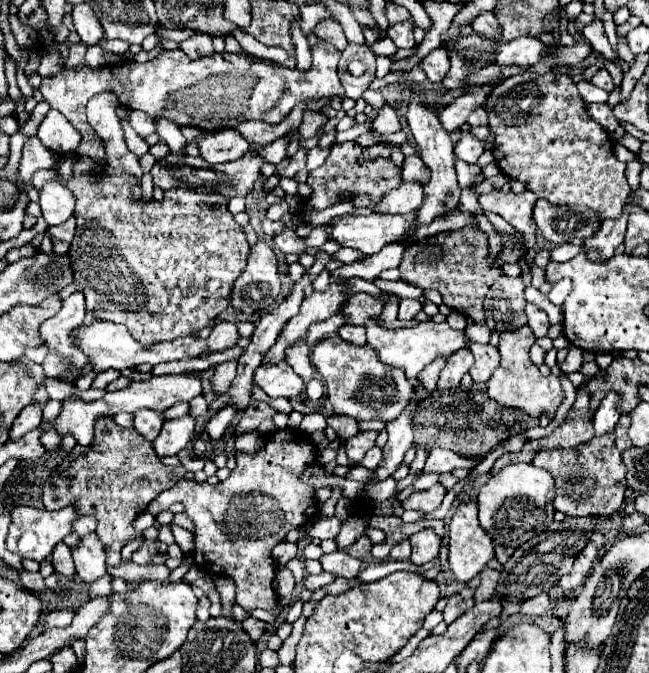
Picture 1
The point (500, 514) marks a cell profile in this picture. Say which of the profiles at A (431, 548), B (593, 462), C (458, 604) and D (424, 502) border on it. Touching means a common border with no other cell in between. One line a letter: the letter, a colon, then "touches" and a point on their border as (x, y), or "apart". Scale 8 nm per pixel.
A: apart
B: touches (553, 481)
C: apart
D: apart

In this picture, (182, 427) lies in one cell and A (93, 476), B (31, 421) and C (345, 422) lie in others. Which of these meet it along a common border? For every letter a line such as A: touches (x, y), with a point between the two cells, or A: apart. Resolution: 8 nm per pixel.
A: touches (155, 451)
B: apart
C: apart

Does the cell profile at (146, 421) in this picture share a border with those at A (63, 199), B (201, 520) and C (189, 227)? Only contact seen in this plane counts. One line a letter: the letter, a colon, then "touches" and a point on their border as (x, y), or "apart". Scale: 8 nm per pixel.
A: apart
B: apart
C: apart

